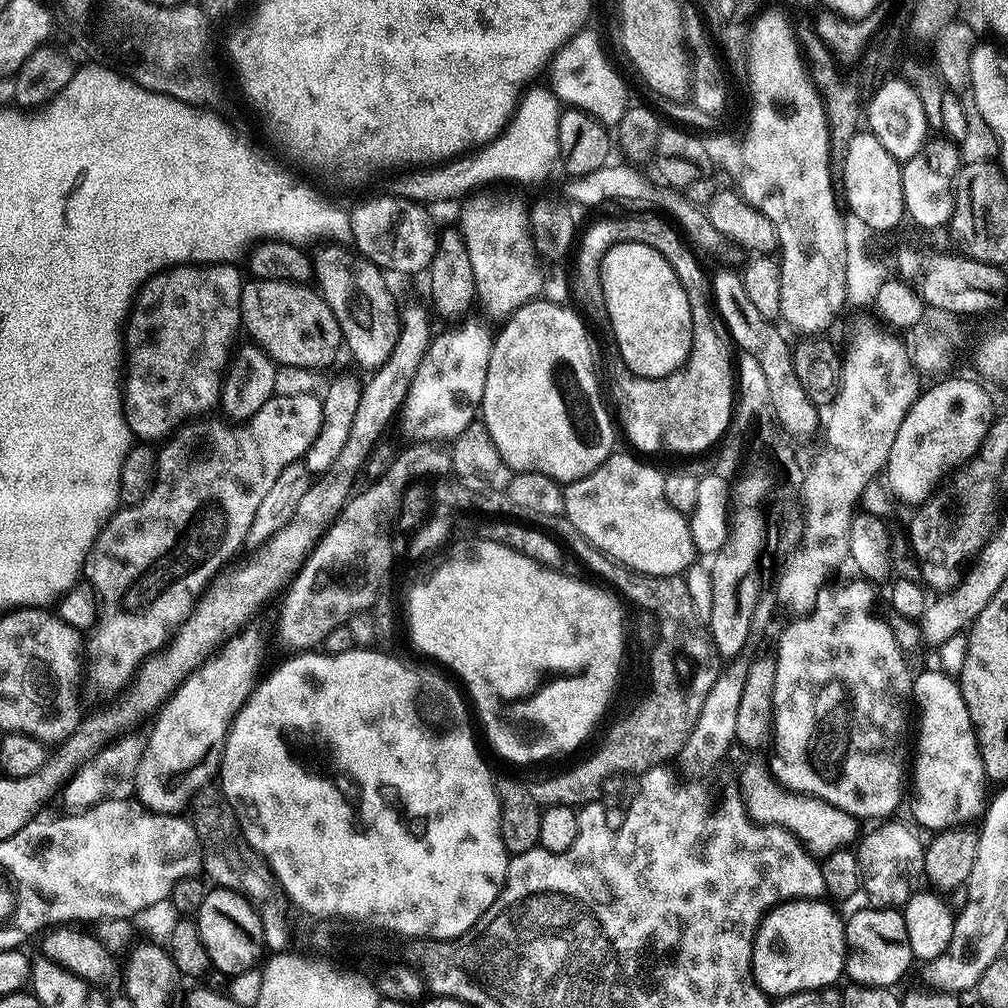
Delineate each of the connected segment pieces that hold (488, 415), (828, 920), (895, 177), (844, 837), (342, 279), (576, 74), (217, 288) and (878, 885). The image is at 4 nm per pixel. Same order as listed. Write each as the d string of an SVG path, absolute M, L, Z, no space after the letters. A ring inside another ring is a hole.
M537 298L529 304L523 304L519 310L503 321L504 329L495 333L490 354L490 366L486 370L486 390L480 403L480 412L482 413L482 422L490 430L490 438L494 438L494 446L498 446L501 461L507 467L509 464L513 473L537 472L561 482L571 482L580 480L586 474L598 470L598 466L602 466L602 462L608 460L617 447L618 432L614 427L613 413L610 408L610 413L608 413L608 408L604 405L603 398L600 397L600 384L596 381L595 370L592 369L592 344L588 341L589 325L586 323L585 317L575 307L569 306L567 308L564 304L555 304L552 300L544 299Z
M801 898L781 902L760 921L760 929L754 938L754 954L752 955L752 973L761 990L769 998L798 994L804 991L831 989L839 976L845 975L844 958L848 954L844 937L845 921L831 908L831 903L823 904L820 898Z
M859 130L850 139L842 169L842 200L847 211L862 218L872 228L873 233L888 232L899 226L900 219L905 219L901 167L901 161L896 160L894 154L890 154L890 150L886 150L886 146L882 146L882 142L878 142L872 132Z
M763 765L746 767L741 772L738 782L748 814L753 821L785 827L795 833L800 843L818 858L826 857L836 849L853 845L859 837L860 824L855 816L848 815L820 799L789 791L777 783L771 772Z
M332 242L327 245L328 252L320 248L311 257L312 270L315 283L318 285L318 291L324 300L334 310L334 318L338 318L340 335L342 337L343 347L348 348L348 352L367 370L380 368L390 358L390 350L394 350L394 342L398 342L400 333L400 308L396 300L392 297L392 292L388 289L389 277L385 275L381 268L367 257L360 255L351 247L345 246L340 242Z
M588 26L581 28L552 57L550 88L561 105L581 108L601 124L616 126L630 106L628 88L624 85L623 78L616 73L615 66L608 61L608 56L600 45L599 34L590 29Z
M230 262L210 265L177 265L175 268L164 269L156 273L136 293L134 307L129 311L126 323L122 328L122 352L126 359L122 364L122 401L124 417L133 437L140 442L160 442L165 439L181 422L189 418L208 414L212 407L217 407L220 398L221 381L224 379L225 369L228 367L230 353L233 351L232 339L236 336L236 328L241 327L240 294L244 285L237 268Z
M880 822L873 832L866 831L855 849L860 863L860 878L863 895L868 895L867 903L877 908L903 909L912 893L917 891L919 880L924 876L925 841L919 840L904 824Z

